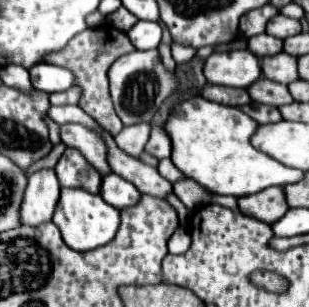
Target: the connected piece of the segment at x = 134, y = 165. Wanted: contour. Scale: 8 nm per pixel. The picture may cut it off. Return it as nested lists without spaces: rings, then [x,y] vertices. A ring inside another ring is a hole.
[[[107,137],[107,161],[111,163],[111,169],[113,173],[121,175],[123,179],[131,181],[141,193],[145,195],[153,195],[153,197],[159,197],[159,199],[167,199],[171,193],[173,193],[173,187],[171,183],[159,175],[159,171],[151,165],[145,165],[143,161],[123,153],[113,137]]]

